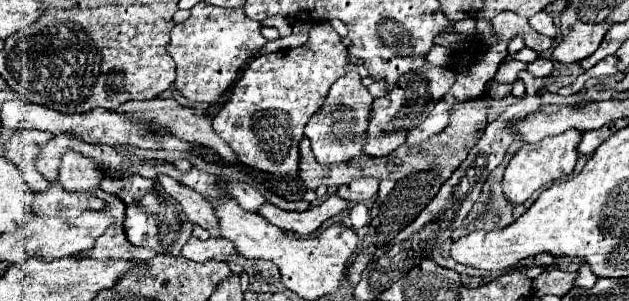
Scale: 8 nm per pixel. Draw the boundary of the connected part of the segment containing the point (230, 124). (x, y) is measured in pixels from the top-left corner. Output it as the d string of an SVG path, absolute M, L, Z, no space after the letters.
M315 22L305 46L299 46L295 50L279 50L279 52L263 54L251 61L247 70L243 72L241 80L235 84L231 100L213 118L213 128L231 146L239 162L267 174L297 178L299 142L303 140L303 128L309 122L309 118L323 106L331 84L347 72L345 68L347 64L349 64L349 54L347 54L347 46L341 42L341 36L333 30L329 22Z

